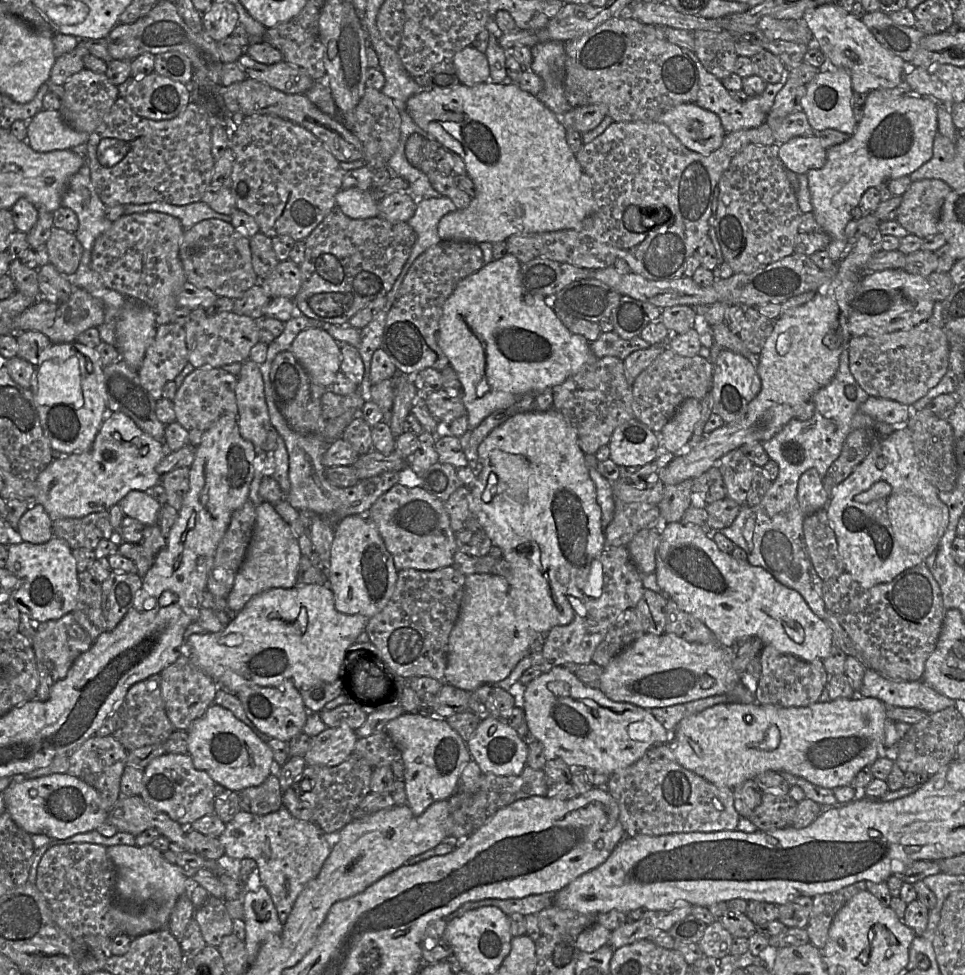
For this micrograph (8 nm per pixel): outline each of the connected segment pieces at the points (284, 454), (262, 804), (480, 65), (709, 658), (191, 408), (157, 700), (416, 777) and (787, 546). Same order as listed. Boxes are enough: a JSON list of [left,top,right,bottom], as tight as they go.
[[254,437,290,499],[238,773,283,815],[452,46,490,87],[600,633,741,709],[173,368,238,447],[109,674,175,751],[384,713,472,816],[719,349,875,620]]

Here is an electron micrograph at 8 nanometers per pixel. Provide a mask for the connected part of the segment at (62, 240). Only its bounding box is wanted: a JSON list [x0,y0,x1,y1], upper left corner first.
[45,227,83,277]

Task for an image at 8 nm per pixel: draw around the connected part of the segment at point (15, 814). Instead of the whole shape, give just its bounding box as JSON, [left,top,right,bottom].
[4,773,107,840]

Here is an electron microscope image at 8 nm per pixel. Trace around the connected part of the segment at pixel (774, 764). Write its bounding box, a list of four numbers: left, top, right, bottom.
[656,696,889,789]

